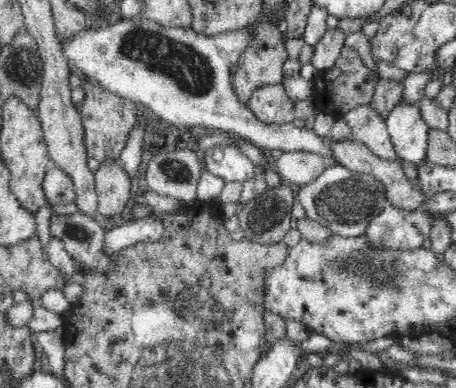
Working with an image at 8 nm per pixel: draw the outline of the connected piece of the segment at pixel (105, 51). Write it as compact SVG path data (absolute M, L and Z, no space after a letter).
M117 18L108 24L88 26L69 39L61 39L61 44L72 72L82 71L85 76L97 80L106 90L135 100L141 109L148 108L168 125L174 124L184 129L202 125L216 132L224 130L230 135L249 141L265 152L273 149L282 149L285 153L311 152L321 156L326 167L336 165L337 161L327 138L315 134L312 129L296 127L293 123L263 123L248 106L239 101L234 82L231 81L231 65L238 65L240 54L251 41L252 36L244 30L208 36L195 32L192 28L166 28L148 19Z

